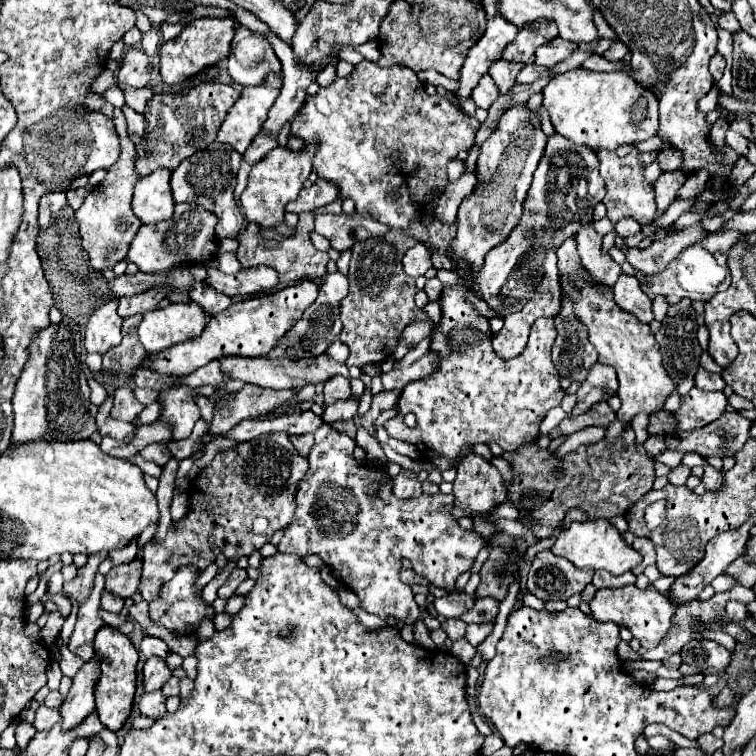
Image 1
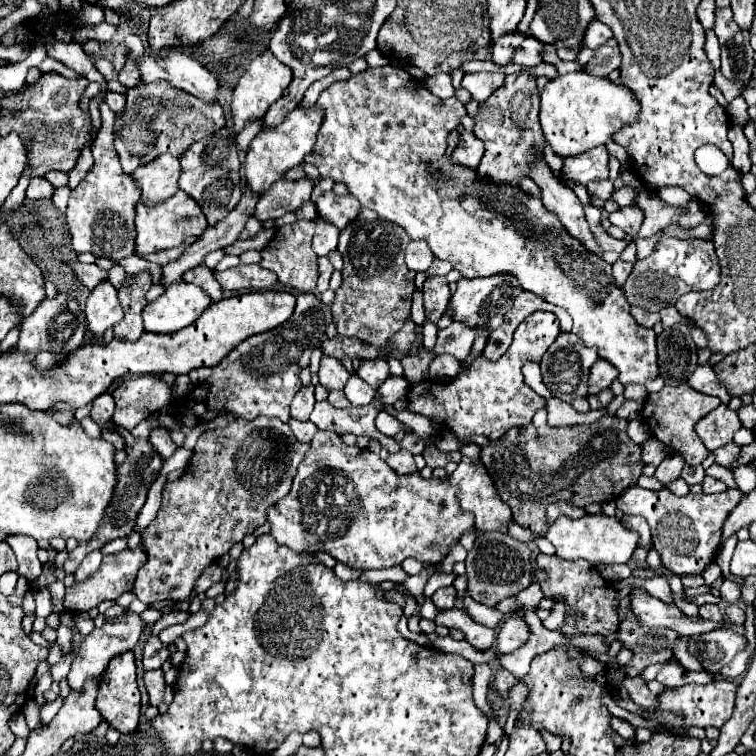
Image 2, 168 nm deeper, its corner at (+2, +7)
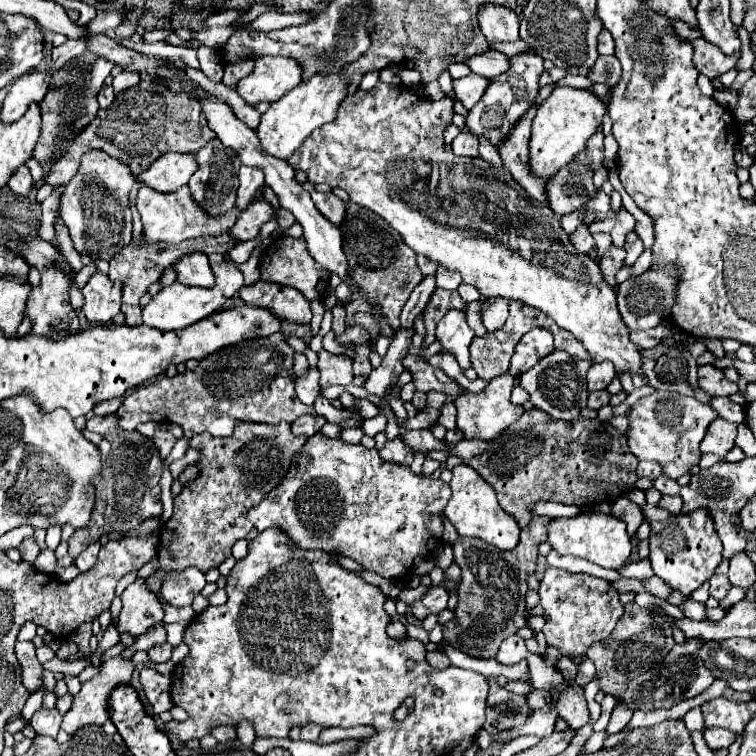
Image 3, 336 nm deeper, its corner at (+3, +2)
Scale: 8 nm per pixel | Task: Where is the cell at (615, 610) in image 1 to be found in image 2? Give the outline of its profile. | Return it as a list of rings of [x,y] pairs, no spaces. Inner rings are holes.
[[[639,589],[631,591],[631,607],[633,607],[635,615],[639,617],[641,625],[667,627],[667,629],[673,629],[685,637],[709,633],[709,631],[725,625],[725,623],[715,623],[715,621],[707,621],[701,617],[687,617],[675,605],[665,603],[661,599],[655,599],[649,593],[641,593]]]

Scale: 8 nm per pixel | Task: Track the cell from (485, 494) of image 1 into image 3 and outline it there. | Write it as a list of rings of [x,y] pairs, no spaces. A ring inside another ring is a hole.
[[[468,464],[454,466],[452,474],[454,474],[450,480],[452,498],[450,498],[444,514],[452,522],[452,526],[458,530],[458,534],[482,538],[484,542],[488,542],[500,550],[512,550],[518,542],[520,528],[518,528],[516,520],[500,508],[500,504],[496,500],[496,492],[492,490],[492,486],[476,470],[472,470],[472,466],[468,466]]]

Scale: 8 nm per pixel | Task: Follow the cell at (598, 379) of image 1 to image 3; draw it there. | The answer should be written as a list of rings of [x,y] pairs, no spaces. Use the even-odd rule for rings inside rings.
[[[610,362],[592,364],[588,370],[588,390],[606,390],[606,386],[616,378],[616,370],[612,370]]]

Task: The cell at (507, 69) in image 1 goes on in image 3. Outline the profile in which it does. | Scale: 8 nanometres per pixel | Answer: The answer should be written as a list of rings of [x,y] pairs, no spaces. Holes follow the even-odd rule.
[[[488,4],[480,10],[480,28],[490,42],[512,42],[520,40],[520,18],[506,6]]]

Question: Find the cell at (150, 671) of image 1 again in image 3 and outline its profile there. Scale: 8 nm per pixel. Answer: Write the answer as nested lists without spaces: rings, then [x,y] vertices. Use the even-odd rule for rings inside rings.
[[[168,642],[160,644],[160,646],[154,646],[148,650],[148,660],[152,664],[160,664],[160,662],[168,662],[170,660],[170,654],[172,654],[172,646]]]

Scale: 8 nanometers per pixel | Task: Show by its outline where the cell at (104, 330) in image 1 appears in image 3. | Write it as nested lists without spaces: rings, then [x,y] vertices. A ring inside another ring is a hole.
[[[96,272],[88,284],[82,288],[84,306],[82,312],[86,314],[88,322],[92,324],[110,324],[110,320],[120,312],[120,284],[110,282],[110,278],[102,272]]]

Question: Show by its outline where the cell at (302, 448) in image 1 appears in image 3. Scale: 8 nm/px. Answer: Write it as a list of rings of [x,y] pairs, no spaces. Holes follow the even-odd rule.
[[[310,414],[300,416],[300,418],[296,418],[296,422],[292,422],[292,434],[310,438],[324,426],[324,422],[326,420],[322,416],[310,416]]]

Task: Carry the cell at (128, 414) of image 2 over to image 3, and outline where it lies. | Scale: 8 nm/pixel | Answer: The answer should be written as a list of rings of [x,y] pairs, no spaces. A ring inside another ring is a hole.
[[[276,332],[266,338],[252,338],[234,346],[226,346],[218,354],[204,358],[196,372],[186,370],[174,378],[162,376],[126,392],[118,410],[118,426],[122,430],[134,432],[142,422],[166,420],[180,424],[184,434],[190,438],[200,432],[228,436],[232,434],[236,420],[262,424],[294,422],[300,414],[308,412],[308,406],[296,398],[292,370],[294,348],[286,342],[288,338],[290,334]]]

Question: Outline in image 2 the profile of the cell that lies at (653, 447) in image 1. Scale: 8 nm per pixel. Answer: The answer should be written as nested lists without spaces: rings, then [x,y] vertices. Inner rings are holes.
[[[649,437],[645,443],[643,443],[643,463],[651,463],[651,465],[659,465],[663,459],[665,459],[665,455],[667,455],[667,451],[665,451],[665,447],[657,441],[657,439],[653,439],[653,437]]]

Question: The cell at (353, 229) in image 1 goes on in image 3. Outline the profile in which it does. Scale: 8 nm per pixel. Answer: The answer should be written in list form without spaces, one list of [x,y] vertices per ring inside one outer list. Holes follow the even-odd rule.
[[[312,192],[312,200],[316,204],[316,208],[320,210],[320,214],[324,214],[334,226],[340,226],[340,222],[346,216],[346,204],[342,200],[338,200],[332,192]]]

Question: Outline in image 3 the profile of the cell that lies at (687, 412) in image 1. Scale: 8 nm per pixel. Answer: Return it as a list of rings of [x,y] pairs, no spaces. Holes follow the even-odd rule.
[[[654,390],[650,396],[640,398],[628,410],[628,446],[638,460],[656,460],[662,466],[662,474],[670,478],[680,478],[690,472],[700,462],[700,442],[706,434],[710,422],[718,418],[710,404],[702,404],[692,396],[682,396],[678,392]]]

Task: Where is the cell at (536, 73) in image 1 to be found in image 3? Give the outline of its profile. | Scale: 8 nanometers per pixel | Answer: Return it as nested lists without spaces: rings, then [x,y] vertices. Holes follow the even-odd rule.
[[[468,74],[466,78],[454,80],[454,92],[456,98],[470,110],[484,96],[488,84],[490,82],[486,78],[480,78],[478,74]]]

